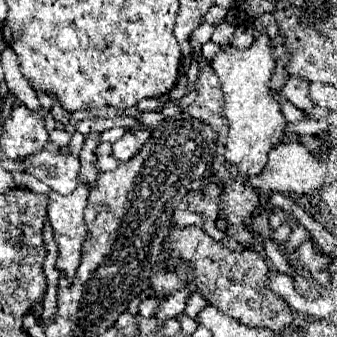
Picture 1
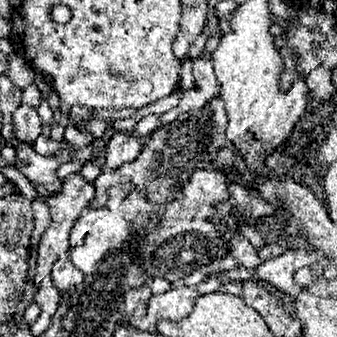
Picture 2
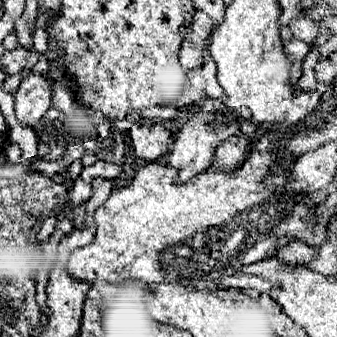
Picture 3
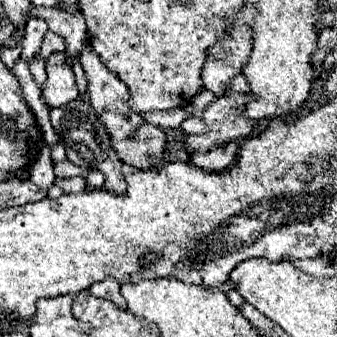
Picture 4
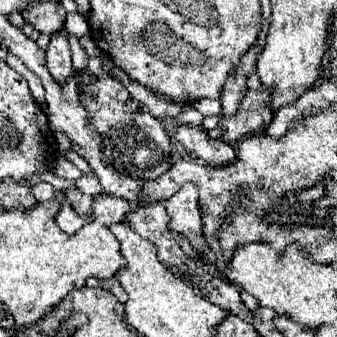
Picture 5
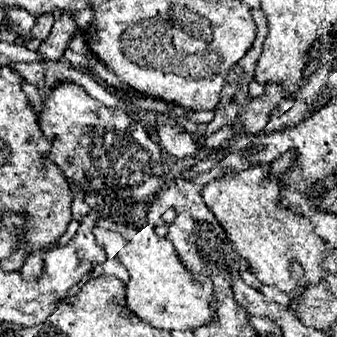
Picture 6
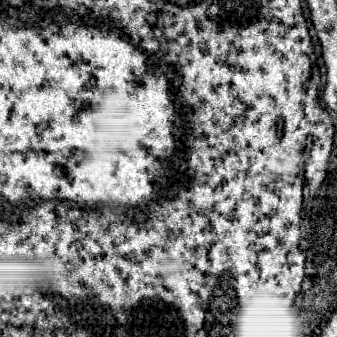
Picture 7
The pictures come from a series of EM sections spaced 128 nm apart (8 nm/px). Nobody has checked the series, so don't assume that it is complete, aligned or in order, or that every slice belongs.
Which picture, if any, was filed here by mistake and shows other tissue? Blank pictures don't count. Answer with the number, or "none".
7

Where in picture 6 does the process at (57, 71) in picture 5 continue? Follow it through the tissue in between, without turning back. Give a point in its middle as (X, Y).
(51, 50)

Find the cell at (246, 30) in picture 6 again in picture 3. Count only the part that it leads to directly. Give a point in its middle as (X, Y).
(120, 44)

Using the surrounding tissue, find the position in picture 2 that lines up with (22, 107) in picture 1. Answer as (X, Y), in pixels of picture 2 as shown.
(14, 114)

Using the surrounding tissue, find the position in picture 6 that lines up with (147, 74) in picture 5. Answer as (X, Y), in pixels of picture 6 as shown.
(135, 84)

